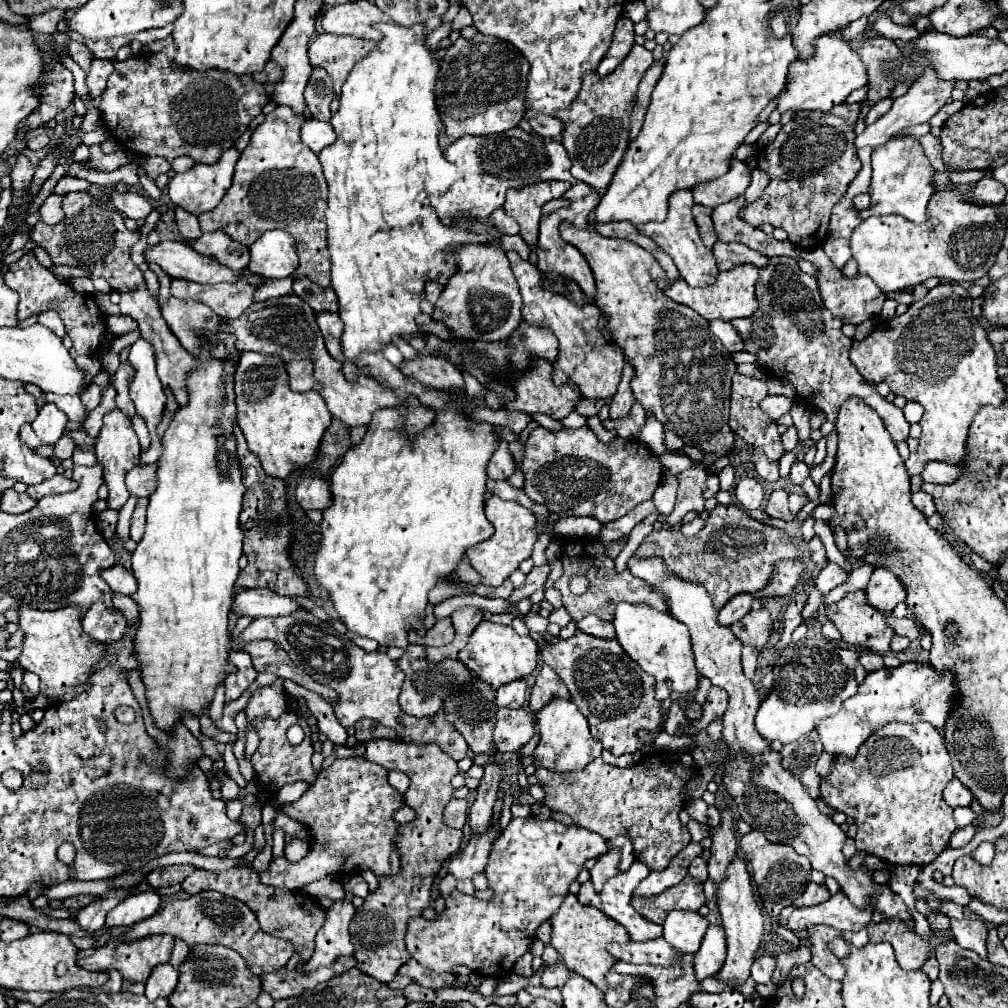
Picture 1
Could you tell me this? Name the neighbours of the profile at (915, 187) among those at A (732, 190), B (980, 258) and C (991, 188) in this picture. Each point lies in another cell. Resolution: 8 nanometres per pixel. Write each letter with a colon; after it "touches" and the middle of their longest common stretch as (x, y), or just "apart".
A: apart
B: touches (904, 216)
C: apart

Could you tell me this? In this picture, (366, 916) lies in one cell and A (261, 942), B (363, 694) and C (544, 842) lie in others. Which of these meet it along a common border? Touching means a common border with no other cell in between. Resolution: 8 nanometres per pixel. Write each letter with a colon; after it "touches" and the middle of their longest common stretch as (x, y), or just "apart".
A: apart
B: touches (428, 744)
C: touches (404, 935)

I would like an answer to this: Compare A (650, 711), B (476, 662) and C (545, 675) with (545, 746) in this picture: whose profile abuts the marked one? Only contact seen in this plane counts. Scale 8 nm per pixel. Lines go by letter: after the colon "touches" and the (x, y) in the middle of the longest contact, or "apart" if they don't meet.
A: touches (588, 724)
B: apart
C: touches (552, 700)

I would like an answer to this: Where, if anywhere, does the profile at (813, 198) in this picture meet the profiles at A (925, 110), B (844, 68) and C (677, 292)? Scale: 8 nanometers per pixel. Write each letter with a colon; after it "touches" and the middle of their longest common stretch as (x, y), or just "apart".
A: touches (855, 143)
B: touches (819, 111)
C: apart

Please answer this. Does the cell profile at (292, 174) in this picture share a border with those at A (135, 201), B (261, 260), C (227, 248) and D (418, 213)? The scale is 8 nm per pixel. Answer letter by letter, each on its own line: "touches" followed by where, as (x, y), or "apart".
A: apart
B: touches (288, 235)
C: touches (229, 236)
D: touches (330, 263)

